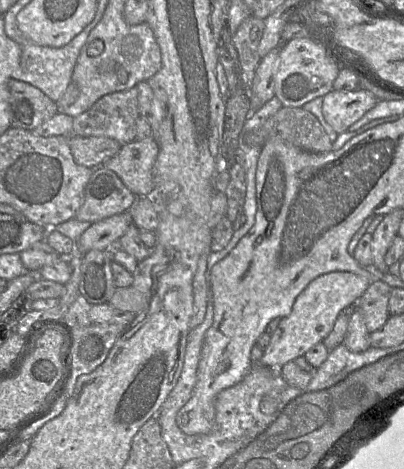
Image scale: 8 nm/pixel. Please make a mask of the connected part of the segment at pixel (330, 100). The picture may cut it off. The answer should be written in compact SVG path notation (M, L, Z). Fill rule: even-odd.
M333 89L323 96L322 112L327 123L341 134L371 110L378 101L372 92L365 89Z

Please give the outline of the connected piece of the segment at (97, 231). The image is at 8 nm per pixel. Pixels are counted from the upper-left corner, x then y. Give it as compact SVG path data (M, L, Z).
M129 212L116 214L101 221L94 222L77 241L78 246L86 253L90 250L112 250L132 224Z

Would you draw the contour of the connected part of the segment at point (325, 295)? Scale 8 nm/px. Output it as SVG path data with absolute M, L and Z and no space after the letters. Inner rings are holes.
M344 271L330 272L312 280L296 298L291 313L281 319L271 335L268 346L263 350L260 365L281 368L322 342L333 329L339 313L346 307L355 305L369 284L368 279Z

